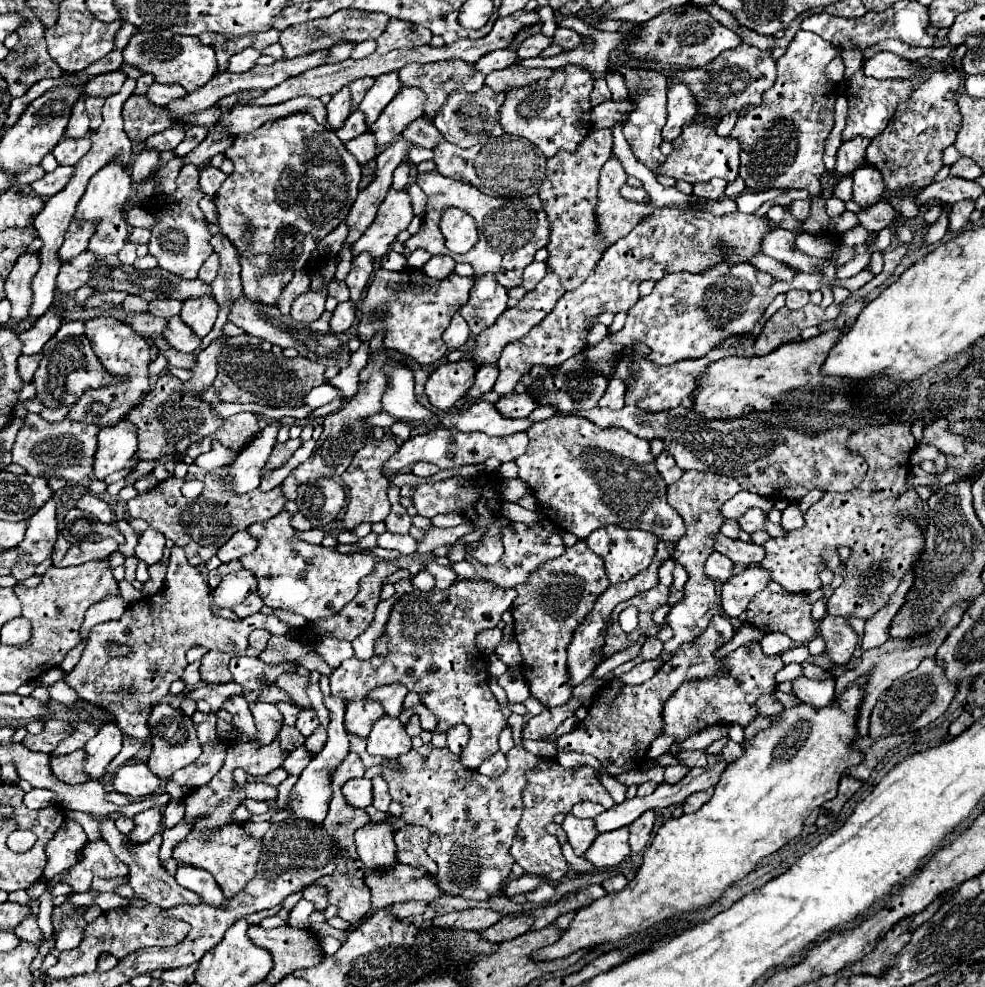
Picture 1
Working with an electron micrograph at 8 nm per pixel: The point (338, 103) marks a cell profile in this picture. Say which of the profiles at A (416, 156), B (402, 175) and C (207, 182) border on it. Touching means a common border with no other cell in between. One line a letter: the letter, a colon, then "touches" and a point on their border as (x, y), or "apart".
A: apart
B: apart
C: apart

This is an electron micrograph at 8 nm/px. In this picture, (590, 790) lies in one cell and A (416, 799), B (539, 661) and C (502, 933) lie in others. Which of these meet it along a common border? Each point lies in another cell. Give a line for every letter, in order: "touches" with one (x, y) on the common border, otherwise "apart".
A: touches (521, 809)
B: apart
C: apart

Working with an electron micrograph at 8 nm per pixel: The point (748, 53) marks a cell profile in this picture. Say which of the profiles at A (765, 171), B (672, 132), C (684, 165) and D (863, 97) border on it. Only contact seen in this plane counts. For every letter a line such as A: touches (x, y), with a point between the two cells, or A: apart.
A: touches (764, 92)
B: touches (690, 91)
C: touches (705, 117)
D: apart

